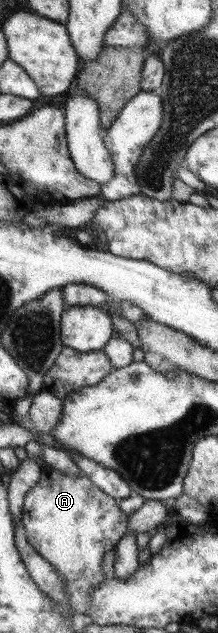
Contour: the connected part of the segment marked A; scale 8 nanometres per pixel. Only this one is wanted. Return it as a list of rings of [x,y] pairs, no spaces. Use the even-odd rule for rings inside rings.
[[[46,464],[42,466],[38,484],[31,488],[24,499],[21,524],[26,533],[26,540],[65,579],[65,593],[70,606],[77,613],[87,614],[88,592],[91,588],[96,588],[99,581],[107,579],[103,569],[103,557],[107,552],[114,550],[117,541],[128,531],[128,515],[121,511],[120,501],[108,496],[87,476],[81,475],[78,478],[67,476]]]

